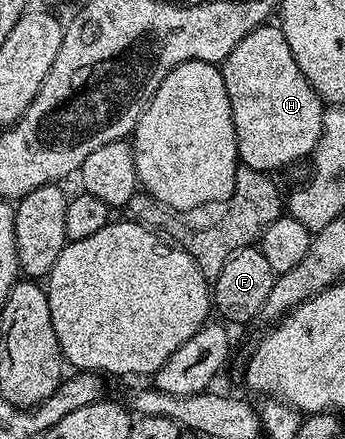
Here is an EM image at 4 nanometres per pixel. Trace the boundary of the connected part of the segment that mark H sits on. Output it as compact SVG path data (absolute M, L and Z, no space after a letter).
M281 25L257 26L248 32L220 63L220 69L224 88L228 88L241 165L275 172L313 155L322 135L324 103L300 72Z

